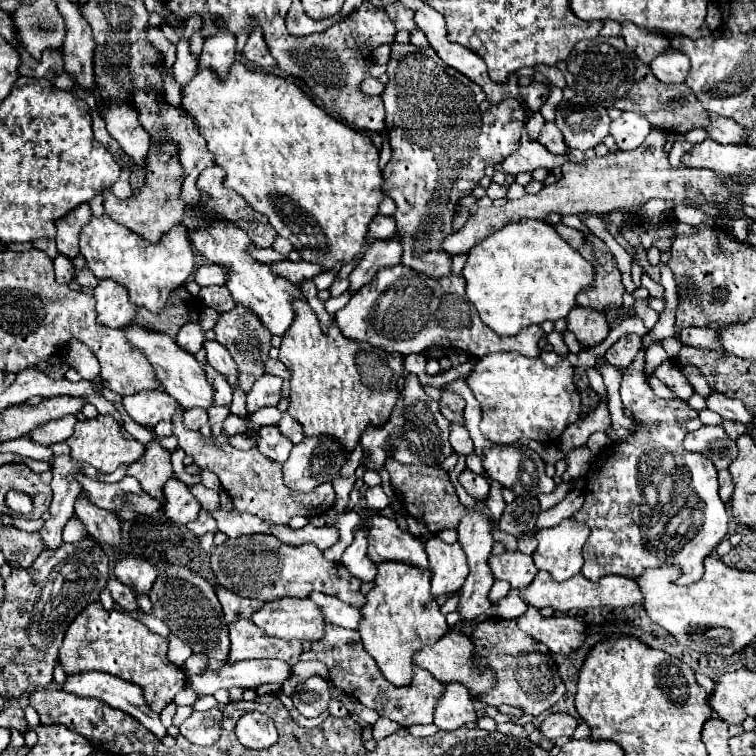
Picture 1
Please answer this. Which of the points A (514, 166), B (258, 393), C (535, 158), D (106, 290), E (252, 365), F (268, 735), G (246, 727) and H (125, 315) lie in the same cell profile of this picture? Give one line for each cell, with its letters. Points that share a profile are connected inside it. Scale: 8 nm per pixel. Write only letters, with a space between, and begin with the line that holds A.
A C
B
D H
E
F G

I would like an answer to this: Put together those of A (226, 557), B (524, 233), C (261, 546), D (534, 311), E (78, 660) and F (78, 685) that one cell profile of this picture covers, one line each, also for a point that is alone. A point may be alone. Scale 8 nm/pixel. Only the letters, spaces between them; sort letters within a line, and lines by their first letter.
A C
B D
E
F

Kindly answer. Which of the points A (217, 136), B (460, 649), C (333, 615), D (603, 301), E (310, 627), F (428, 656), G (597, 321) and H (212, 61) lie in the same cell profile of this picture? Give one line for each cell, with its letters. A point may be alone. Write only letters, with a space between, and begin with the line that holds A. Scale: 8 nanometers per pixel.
A
B F
C
D
E
G
H

